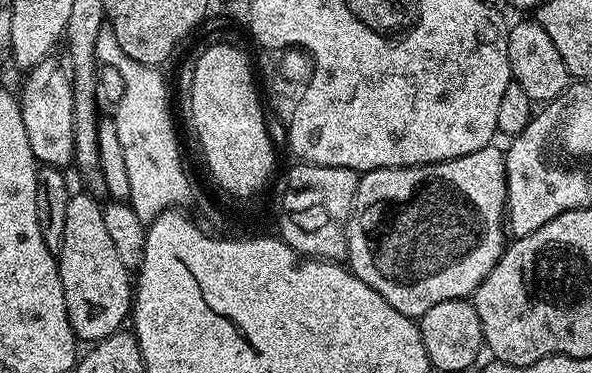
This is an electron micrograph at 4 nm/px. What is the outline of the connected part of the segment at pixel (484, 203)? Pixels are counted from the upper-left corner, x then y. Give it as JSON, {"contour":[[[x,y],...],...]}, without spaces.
{"contour":[[[491,145],[484,149],[476,149],[476,153],[468,153],[464,157],[449,159],[443,163],[425,163],[419,167],[385,167],[368,171],[359,178],[350,223],[346,226],[348,266],[352,274],[360,277],[360,281],[364,281],[369,287],[376,289],[376,293],[380,293],[380,297],[384,297],[384,301],[388,301],[388,305],[392,305],[392,309],[400,309],[400,313],[404,313],[409,319],[417,320],[424,313],[428,313],[428,309],[432,309],[432,305],[436,305],[440,301],[452,301],[473,296],[480,281],[484,281],[484,277],[488,277],[488,273],[492,273],[496,261],[500,261],[502,252],[508,246],[508,228],[504,222],[505,218],[506,156],[501,146],[498,148],[498,145]]]}

